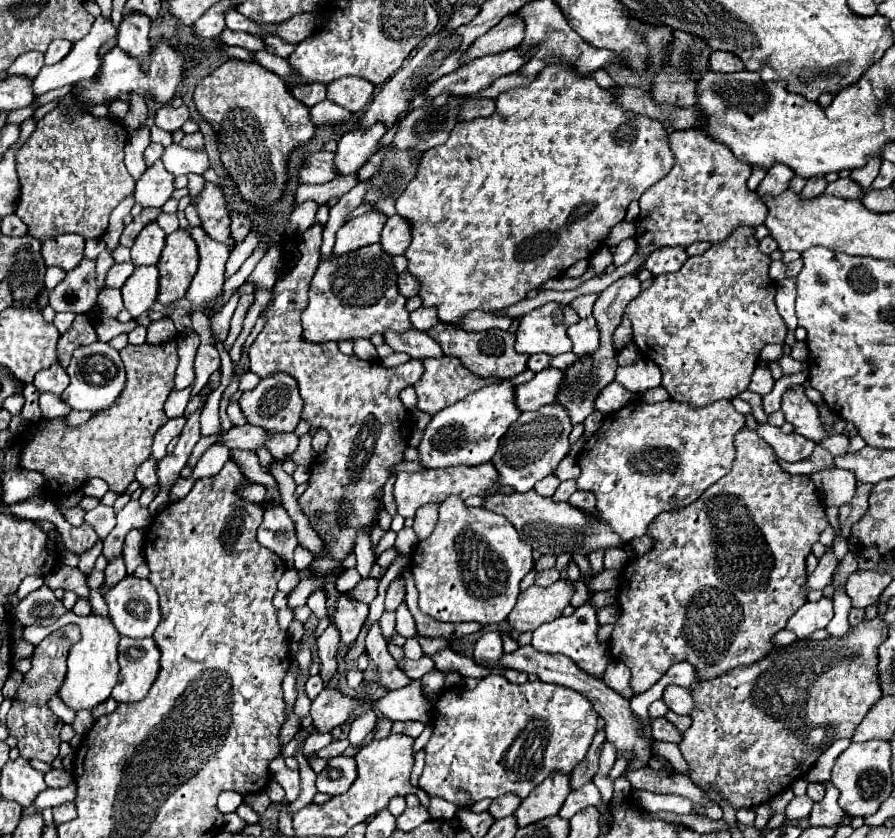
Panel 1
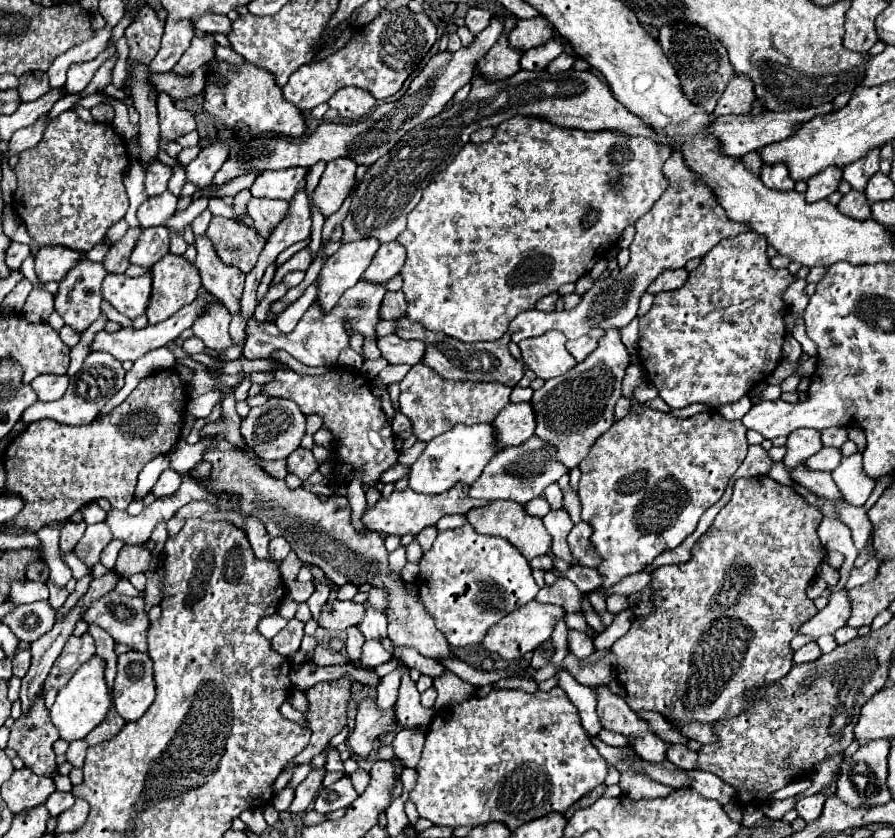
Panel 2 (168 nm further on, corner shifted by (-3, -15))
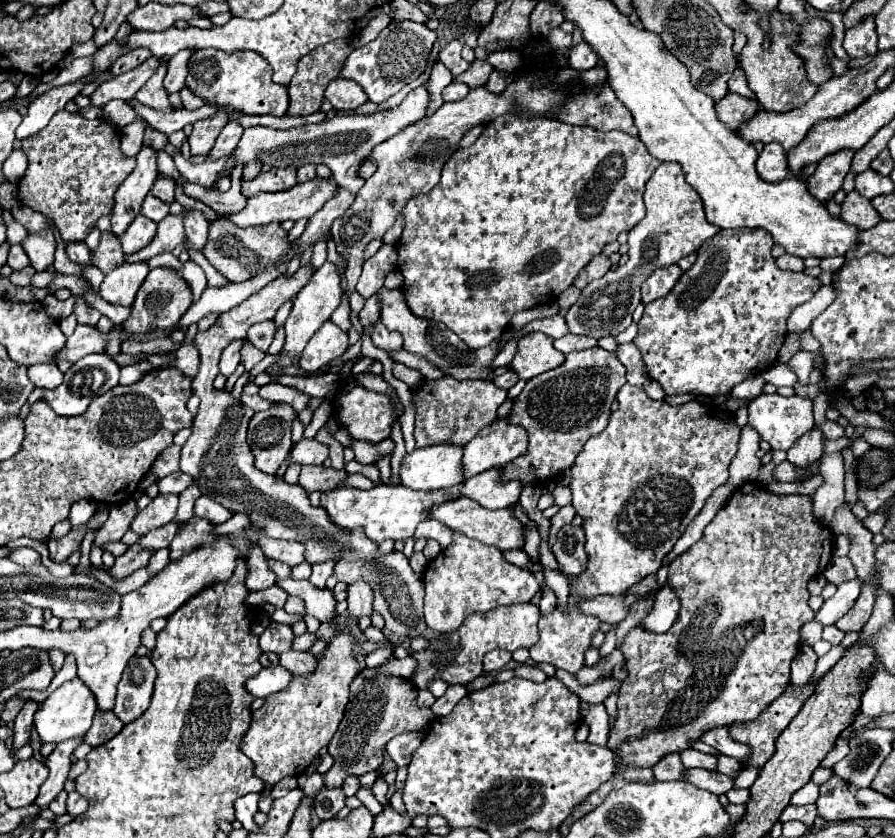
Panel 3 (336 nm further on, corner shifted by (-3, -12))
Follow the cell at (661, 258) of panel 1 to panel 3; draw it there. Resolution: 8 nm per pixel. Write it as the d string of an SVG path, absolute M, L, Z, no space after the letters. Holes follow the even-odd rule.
M667 265L661 269L655 269L653 275L649 275L641 283L641 303L651 303L659 297L665 297L677 283L677 279L683 275L683 271L677 265Z

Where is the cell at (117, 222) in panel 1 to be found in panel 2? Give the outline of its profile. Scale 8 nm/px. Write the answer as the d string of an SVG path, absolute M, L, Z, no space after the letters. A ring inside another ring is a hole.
M107 274L101 292L119 314L135 320L147 312L151 300L151 274L137 278L129 278L125 274Z

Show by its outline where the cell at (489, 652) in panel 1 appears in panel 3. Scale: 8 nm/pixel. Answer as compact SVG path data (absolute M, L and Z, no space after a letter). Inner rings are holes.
M495 649L495 651L489 651L485 655L483 667L485 667L485 671L501 671L509 661L511 661L511 653L509 651Z

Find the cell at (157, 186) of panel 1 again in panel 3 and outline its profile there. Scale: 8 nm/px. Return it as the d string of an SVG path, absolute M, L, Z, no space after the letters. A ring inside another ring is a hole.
M149 193L149 195L145 197L145 201L143 201L141 213L143 213L145 217L149 217L151 221L159 223L159 221L169 213L169 205L165 205L161 199L157 199L157 197L153 197L153 195Z

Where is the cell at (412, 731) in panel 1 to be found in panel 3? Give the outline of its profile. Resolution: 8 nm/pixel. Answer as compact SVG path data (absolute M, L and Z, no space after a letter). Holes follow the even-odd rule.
M419 731L403 733L403 735L397 735L389 741L387 755L397 763L397 767L405 767L405 765L409 765L411 757L413 757L413 751L419 745L421 745L421 733Z

